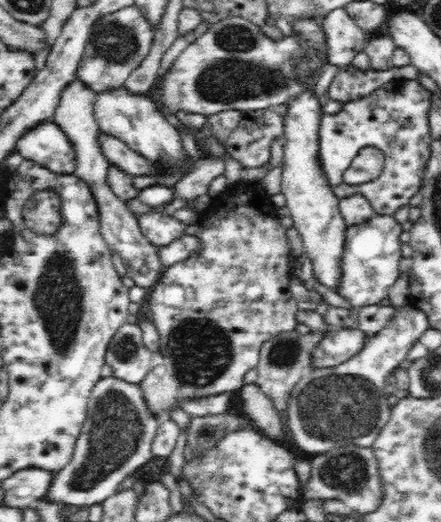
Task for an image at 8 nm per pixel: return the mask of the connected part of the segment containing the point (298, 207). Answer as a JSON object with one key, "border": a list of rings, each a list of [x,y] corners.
{"border":[[[311,90],[288,104],[288,114],[283,117],[283,126],[289,139],[284,145],[286,165],[280,187],[291,212],[293,225],[302,237],[304,251],[313,263],[314,276],[333,289],[340,277],[337,261],[346,223],[338,211],[337,197],[329,191],[328,184],[317,167],[316,126],[320,115],[322,112],[318,98]]]}

